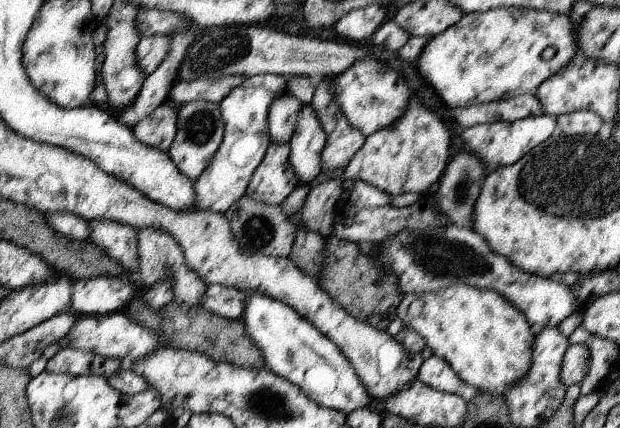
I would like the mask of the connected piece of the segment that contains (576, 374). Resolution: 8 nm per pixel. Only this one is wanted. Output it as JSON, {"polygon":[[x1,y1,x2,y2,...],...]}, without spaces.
{"polygon":[[570,344,561,364,561,382,564,386,568,388,571,385,580,385,589,372,589,364,591,364,589,348,583,344]]}

